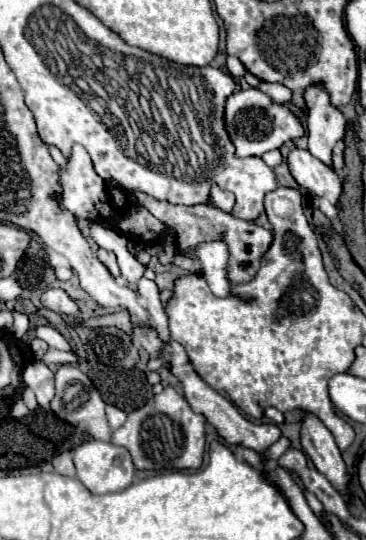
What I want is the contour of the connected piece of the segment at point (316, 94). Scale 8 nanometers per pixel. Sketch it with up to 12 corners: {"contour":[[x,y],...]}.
{"contour":[[320,86],[308,88],[308,150],[332,168],[346,118]]}

